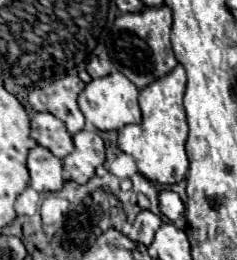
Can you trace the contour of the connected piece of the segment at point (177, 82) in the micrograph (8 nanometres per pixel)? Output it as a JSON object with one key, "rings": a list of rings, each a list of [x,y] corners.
{"rings":[[[177,66],[171,74],[159,78],[151,86],[139,92],[139,106],[143,112],[141,124],[129,124],[119,132],[119,148],[135,158],[139,172],[153,184],[171,186],[185,180],[189,172],[189,160],[185,154],[187,122],[183,108],[183,94],[187,86],[187,76],[183,66]]]}

